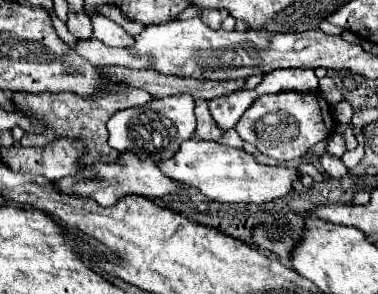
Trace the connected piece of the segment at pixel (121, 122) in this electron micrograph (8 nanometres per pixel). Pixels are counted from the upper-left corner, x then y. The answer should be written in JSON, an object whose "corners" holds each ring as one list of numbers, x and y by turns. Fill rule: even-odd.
{"corners":[[169,95,161,99,153,99,141,107,131,107,125,111,117,111,109,123,109,145,117,151,135,151,139,159,171,159,179,145,193,137,195,133,195,101,191,95]]}

